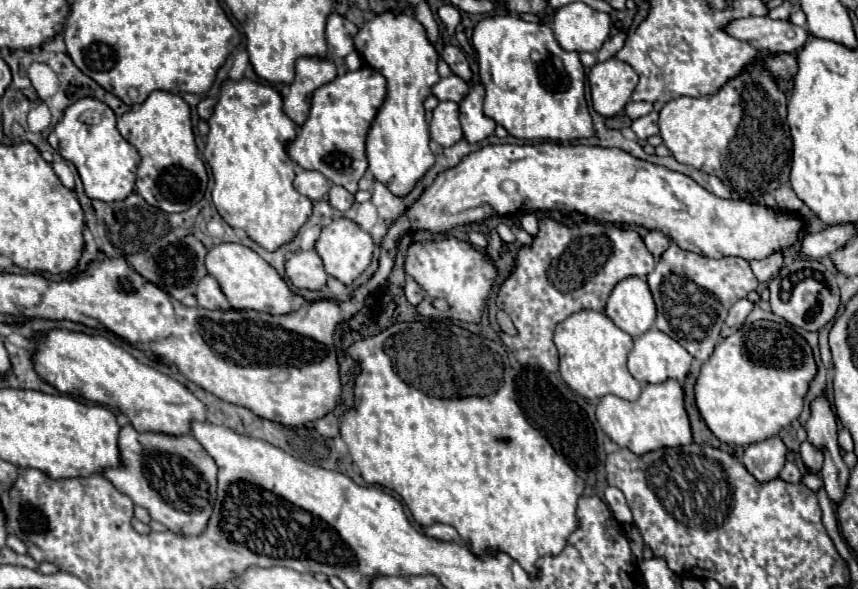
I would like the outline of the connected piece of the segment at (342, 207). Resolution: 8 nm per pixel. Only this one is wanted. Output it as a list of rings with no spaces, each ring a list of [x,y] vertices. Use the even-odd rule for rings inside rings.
[[[332,185],[332,189],[328,191],[328,197],[330,197],[330,205],[342,213],[348,211],[354,203],[354,195],[340,185]]]

